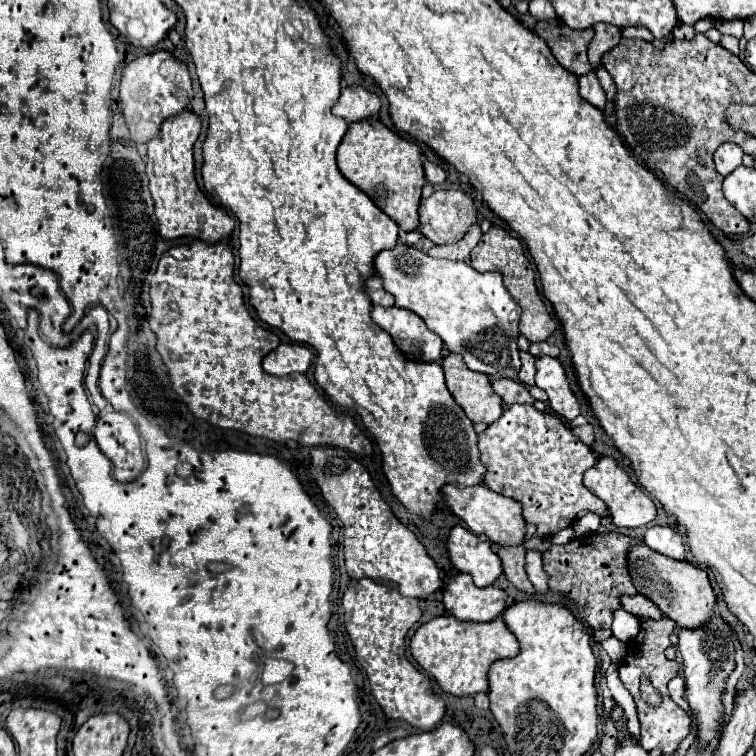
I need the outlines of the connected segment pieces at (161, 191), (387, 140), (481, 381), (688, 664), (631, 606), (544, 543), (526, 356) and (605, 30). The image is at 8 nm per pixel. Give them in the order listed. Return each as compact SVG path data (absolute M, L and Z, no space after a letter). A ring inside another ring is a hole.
M183 110L163 122L159 134L149 140L147 152L147 176L155 202L155 216L159 220L159 234L175 240L181 236L195 236L205 242L219 242L227 238L235 226L235 220L221 208L213 206L197 186L193 172L193 144L199 136L201 122L191 110Z
M371 118L351 124L337 150L337 166L341 174L363 190L377 208L381 208L405 232L419 228L419 200L425 186L421 150L415 142L401 138L383 122Z
M449 354L443 358L443 370L449 392L471 422L493 424L499 420L503 414L503 400L495 396L487 376L471 372L459 354Z
M713 614L701 628L679 630L679 652L683 656L683 676L687 682L685 696L691 704L691 718L697 724L697 738L701 744L701 750L713 740L719 738L719 720L721 720L721 694L725 688L727 676L735 668L735 648L733 648L733 632L727 626L727 622Z
M635 594L635 596L621 596L621 606L623 610L635 614L635 616L643 616L643 618L653 618L659 620L659 616L663 616L659 612L659 608L655 608L655 604L651 600L647 600L643 594Z
M533 536L531 540L525 542L525 548L527 548L527 550L537 550L537 552L545 552L545 550L549 550L551 546L553 546L551 538L539 538L539 536Z
M521 352L521 362L523 362L523 368L519 372L519 380L523 380L527 386L533 386L535 384L535 358L529 354L529 352Z
M595 24L593 30L595 30L595 36L589 42L587 56L589 56L589 62L593 66L601 66L601 56L607 50L611 50L613 46L619 44L623 30L621 28L615 28L615 26L609 26L609 24Z

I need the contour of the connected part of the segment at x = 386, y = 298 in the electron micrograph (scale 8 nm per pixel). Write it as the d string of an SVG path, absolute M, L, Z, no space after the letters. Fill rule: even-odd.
M373 276L371 280L367 280L367 294L373 300L373 304L379 304L379 306L393 306L395 304L393 296L389 292L385 292L379 276Z

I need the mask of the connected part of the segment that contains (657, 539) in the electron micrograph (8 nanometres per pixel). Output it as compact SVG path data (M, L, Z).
M651 526L651 528L647 528L647 532L643 536L643 542L649 548L653 548L655 552L661 552L669 558L675 558L675 560L685 558L681 534L675 532L673 528L669 528L669 526Z

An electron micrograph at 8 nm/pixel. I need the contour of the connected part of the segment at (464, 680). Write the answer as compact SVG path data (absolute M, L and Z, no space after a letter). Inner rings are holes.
M439 616L417 628L411 638L411 654L415 662L437 680L441 690L453 696L473 696L489 690L487 672L491 664L519 654L519 644L501 618L477 624L461 622L453 616Z

